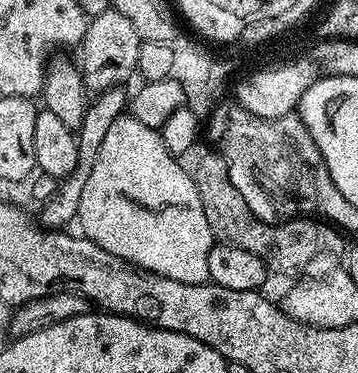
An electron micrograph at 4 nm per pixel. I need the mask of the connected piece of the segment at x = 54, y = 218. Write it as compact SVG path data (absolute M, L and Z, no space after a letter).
M124 86L109 87L103 92L100 92L95 98L88 104L86 115L83 118L82 125L78 128L77 138L78 138L78 155L77 155L77 169L65 179L58 187L59 191L44 205L41 211L41 217L39 216L40 224L47 229L61 229L68 226L67 223L71 224L78 218L78 213L80 209L80 201L82 190L85 189L86 182L89 181L90 174L93 173L94 164L97 161L97 155L100 152L101 144L105 141L106 131L113 125L119 115L124 114L126 107L129 103L128 92L125 93L126 88Z

